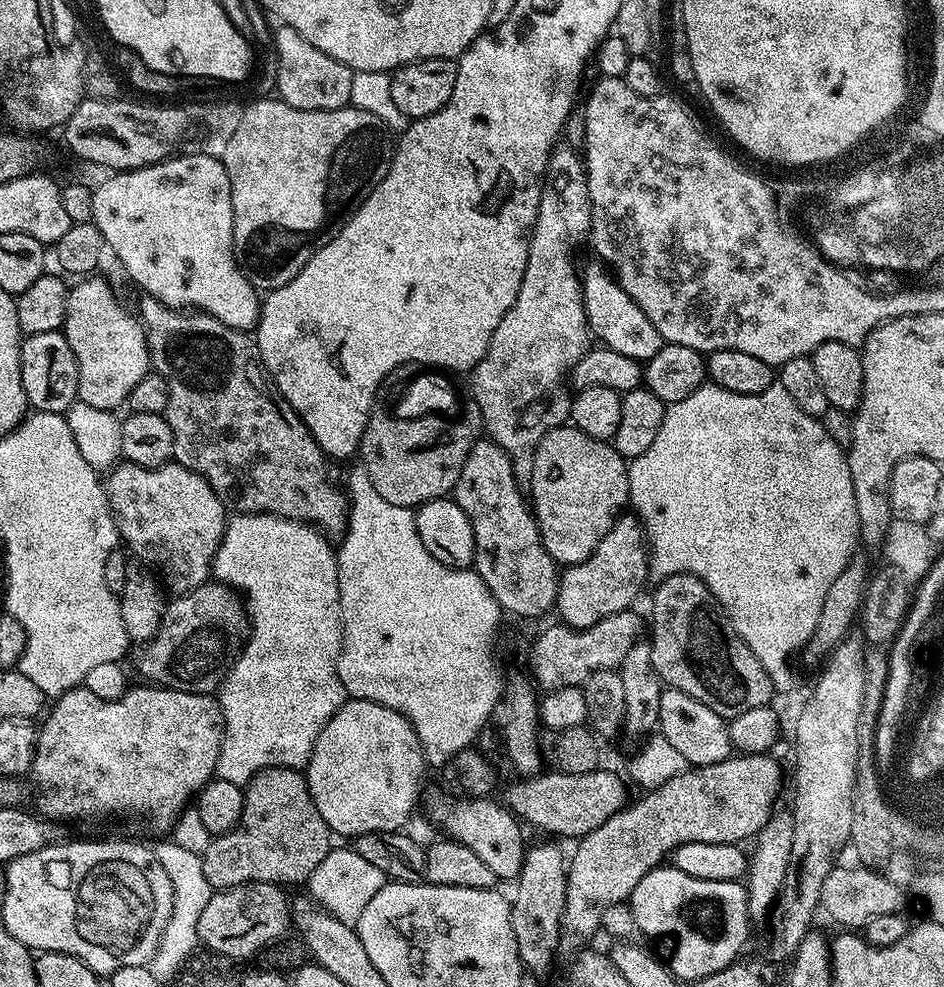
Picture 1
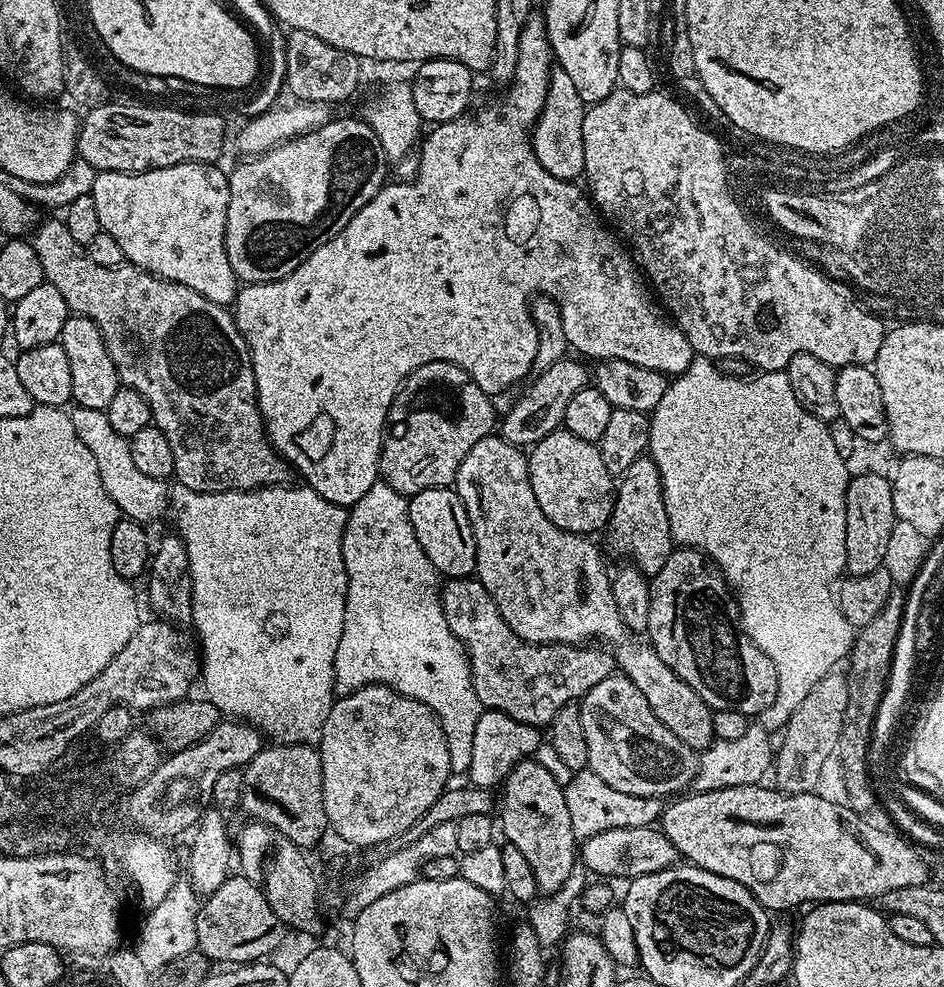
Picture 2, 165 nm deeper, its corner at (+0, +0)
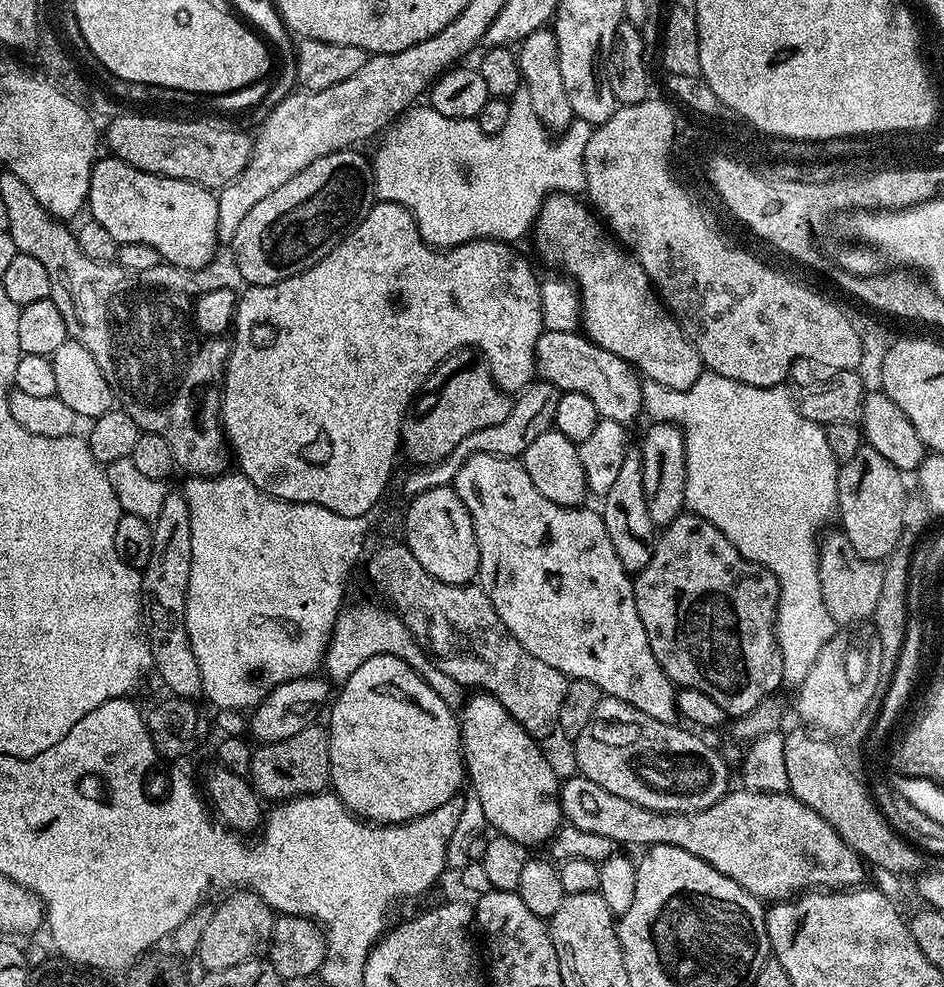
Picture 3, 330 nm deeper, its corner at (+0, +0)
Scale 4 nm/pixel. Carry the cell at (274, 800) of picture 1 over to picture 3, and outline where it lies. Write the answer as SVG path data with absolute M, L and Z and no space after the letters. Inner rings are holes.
M319 723L298 730L282 742L259 745L252 753L252 770L250 783L265 801L283 802L293 796L306 796L323 792L329 787L330 754L328 753L328 729ZM268 799L268 800L267 800Z

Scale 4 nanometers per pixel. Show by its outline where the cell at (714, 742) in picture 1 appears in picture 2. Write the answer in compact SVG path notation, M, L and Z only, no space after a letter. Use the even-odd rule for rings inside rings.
M499 434L482 438L482 442L474 442L470 454L466 454L466 458L462 458L462 466L458 466L454 487L466 506L466 514L470 518L470 526L474 530L474 542L476 543L475 579L479 580L480 585L487 590L488 597L494 602L494 606L498 606L498 610L504 621L510 626L510 630L514 630L514 634L518 634L518 638L522 638L531 644L579 644L584 646L589 642L599 642L601 645L607 646L614 657L615 667L623 675L628 676L630 682L634 682L634 686L638 686L638 690L642 690L642 694L646 694L646 702L650 702L650 710L654 710L658 722L662 722L662 726L666 726L668 731L673 732L679 740L686 742L686 746L690 746L694 750L708 748L714 740L712 734L713 709L709 708L706 702L702 702L702 698L698 698L698 694L694 694L694 690L690 690L690 686L686 686L686 682L682 682L682 678L678 678L678 674L674 674L674 670L670 670L670 666L666 666L666 662L662 662L662 658L658 658L658 654L652 648L651 643L645 642L639 635L629 632L628 627L622 622L622 618L618 618L618 606L614 606L610 572L604 569L604 560L600 557L599 550L588 541L591 539L587 535L562 530L558 526L554 526L554 522L550 522L550 518L546 518L546 514L542 514L542 506L538 506L538 498L534 498L534 490L530 486L527 455L517 445L511 444L510 441Z

